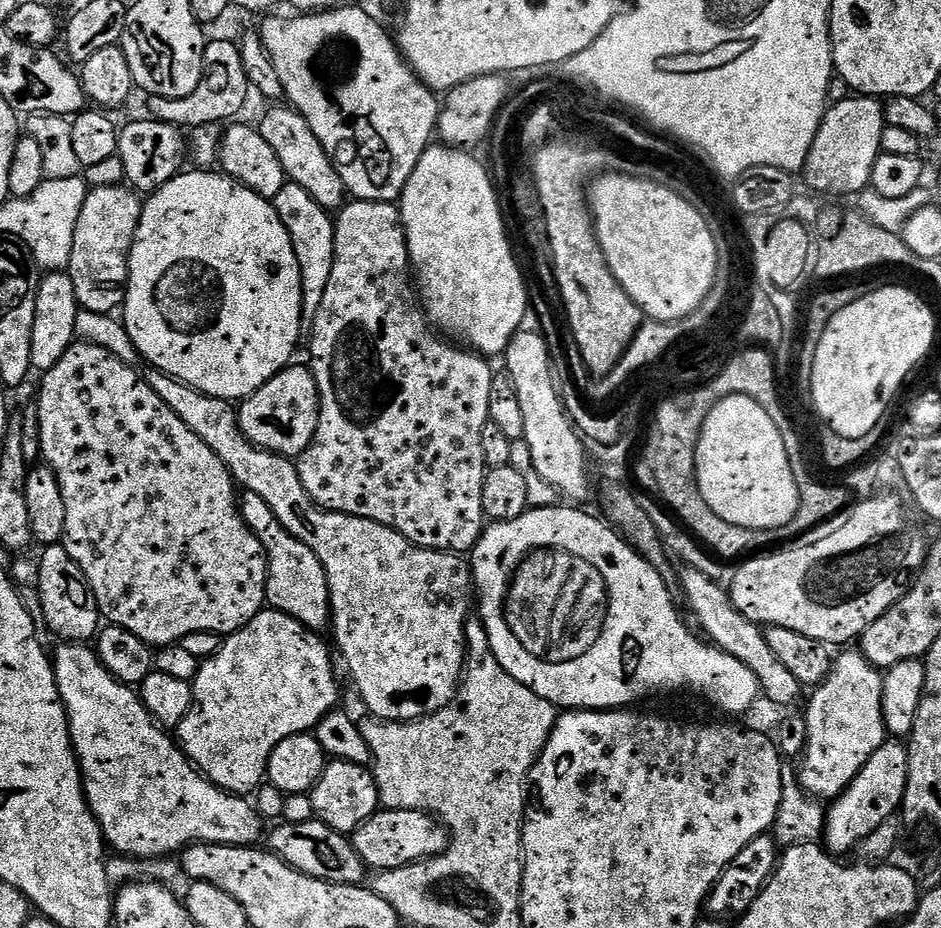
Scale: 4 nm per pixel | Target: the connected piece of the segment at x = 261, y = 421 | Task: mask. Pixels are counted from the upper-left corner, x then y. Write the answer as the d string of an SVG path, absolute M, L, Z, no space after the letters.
M296 362L282 369L274 378L270 378L270 382L266 382L266 386L262 386L254 395L243 401L239 405L238 411L240 429L251 444L279 456L300 457L310 446L310 442L318 430L318 418L320 417L320 391L311 367L304 365L303 368L299 362Z

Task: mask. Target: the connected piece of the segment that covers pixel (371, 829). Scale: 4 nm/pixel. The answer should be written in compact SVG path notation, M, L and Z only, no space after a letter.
M389 808L377 810L361 828L351 833L350 839L365 866L375 870L391 870L426 860L430 856L441 856L448 848L450 837L447 828L435 816Z

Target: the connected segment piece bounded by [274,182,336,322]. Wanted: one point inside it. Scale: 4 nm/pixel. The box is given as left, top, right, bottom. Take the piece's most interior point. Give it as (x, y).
(311, 231)

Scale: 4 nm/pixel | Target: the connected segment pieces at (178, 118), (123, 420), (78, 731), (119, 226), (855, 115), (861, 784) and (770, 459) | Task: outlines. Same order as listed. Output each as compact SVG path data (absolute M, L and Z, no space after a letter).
M212 39L205 45L203 54L203 76L194 94L186 98L168 100L161 96L147 99L147 112L153 119L191 130L202 125L224 124L235 119L251 95L246 70L243 69L239 45L235 41Z
M72 343L68 352L62 354L58 366L43 373L41 380L44 381L40 384L40 397L34 400L40 423L40 455L43 463L54 470L58 486L62 490L62 502L66 502L66 530L62 543L70 558L78 562L78 570L82 570L84 580L98 602L101 617L111 627L138 634L142 642L156 650L165 648L168 644L179 644L190 634L231 634L248 625L263 611L267 601L265 586L268 581L268 553L257 536L245 526L240 516L235 481L221 459L214 454L214 450L202 442L198 434L194 434L158 394L154 394L154 390L150 390L136 368L126 366L121 360L114 358L110 350L102 350L102 346Z
M71 642L59 646L56 656L54 652L56 685L68 715L68 729L76 761L80 763L80 775L84 778L84 796L113 853L154 859L179 854L189 844L233 844L250 848L261 843L266 820L257 812L251 799L223 792L200 775L179 743L149 714L139 695L129 685L112 677L91 647Z
M104 184L101 188L93 187L88 193L86 202L82 206L82 214L78 214L78 226L74 226L74 250L70 250L70 262L66 269L70 279L74 282L74 294L78 298L81 309L86 312L102 312L105 314L112 314L123 305L124 293L128 291L128 256L132 253L132 243L136 237L138 230L138 222L140 221L140 209L142 207L142 200L139 195L131 187L123 186L119 188L116 184Z
M851 97L840 100L824 113L824 120L810 148L806 173L808 184L816 192L829 192L832 196L852 196L865 191L872 183L874 162L881 156L882 134L886 127L884 104L877 97Z
M889 739L881 748L874 750L874 754L870 754L870 758L866 762L866 766L862 766L862 770L854 778L854 782L850 782L850 786L846 786L846 790L841 796L837 796L835 800L827 805L826 815L824 818L824 834L822 844L829 853L841 854L840 852L848 852L855 849L864 839L874 830L878 830L878 826L886 818L897 814L901 811L904 803L904 794L906 792L906 782L908 781L908 746L907 743L901 742L899 739Z
M728 396L710 410L696 447L696 481L706 506L710 506L710 510L714 510L714 514L718 514L718 518L726 518L726 522L730 522L734 526L749 528L751 531L775 533L777 528L786 526L786 522L790 522L790 518L794 518L794 514L798 512L798 502L800 501L798 482L794 482L794 470L790 470L790 458L786 454L786 445L782 443L782 434L778 434L778 426L774 426L774 418L770 418L770 414L766 414L764 407L758 402L754 402L754 398Z

